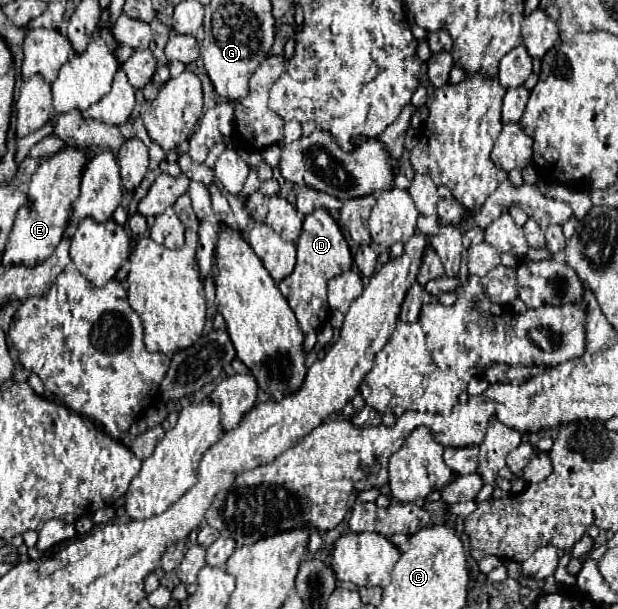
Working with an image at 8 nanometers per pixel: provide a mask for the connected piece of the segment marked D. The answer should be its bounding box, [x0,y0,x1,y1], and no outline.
[277,209,353,333]

